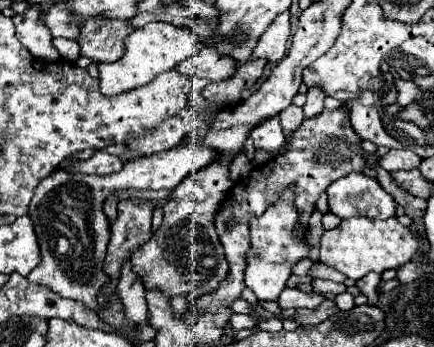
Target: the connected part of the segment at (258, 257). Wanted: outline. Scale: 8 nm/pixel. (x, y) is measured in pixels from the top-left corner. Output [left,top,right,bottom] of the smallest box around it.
[245,189,309,301]

